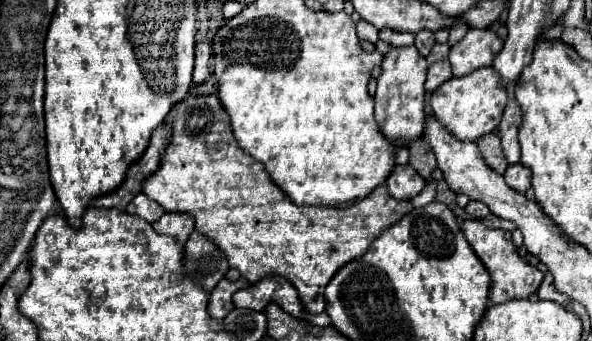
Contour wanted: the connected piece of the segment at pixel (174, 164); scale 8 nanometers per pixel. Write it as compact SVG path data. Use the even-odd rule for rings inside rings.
M188 95L184 101L176 103L176 107L168 113L168 117L166 117L164 123L172 127L170 143L168 143L164 155L162 155L160 167L158 167L152 175L148 175L148 177L144 179L144 183L142 183L142 193L148 195L150 199L158 201L158 203L164 207L164 211L168 211L168 213L190 213L190 215L194 217L194 221L196 221L196 231L198 231L200 235L204 235L208 241L212 241L212 243L226 255L228 265L234 267L234 269L238 269L240 275L242 275L244 279L248 279L248 281L252 281L252 283L258 281L258 279L262 279L264 275L282 275L284 279L288 279L288 281L296 287L296 291L298 291L298 295L300 295L300 301L302 301L302 305L306 307L308 313L322 313L322 311L324 311L324 295L322 295L322 291L324 291L324 287L326 287L330 275L334 275L334 271L336 271L338 267L342 267L342 263L348 263L350 259L356 259L362 251L366 251L366 247L370 247L370 243L380 235L382 229L386 229L390 223L396 223L406 211L412 209L412 203L410 203L410 201L396 201L396 199L386 191L386 185L378 185L368 197L364 197L364 199L360 199L360 201L354 201L352 205L346 205L346 207L324 207L324 205L318 205L318 207L298 207L298 205L294 205L294 203L270 181L268 173L264 171L264 167L258 165L258 161L254 161L250 155L246 155L246 153L234 143L234 137L232 137L232 131L230 131L230 119L228 119L226 111L222 111L222 105L218 103L218 97L216 97L216 95Z

